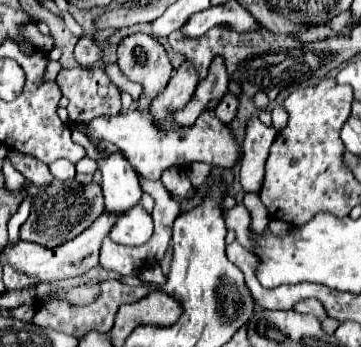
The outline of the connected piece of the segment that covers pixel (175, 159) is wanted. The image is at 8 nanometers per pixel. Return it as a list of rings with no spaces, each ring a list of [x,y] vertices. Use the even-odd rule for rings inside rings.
[[[128,110],[126,114],[120,114],[120,116],[94,118],[88,124],[88,128],[94,140],[98,138],[98,140],[108,140],[116,144],[126,154],[130,164],[148,180],[160,180],[162,172],[170,166],[186,168],[192,162],[206,162],[210,166],[228,170],[228,168],[234,168],[234,164],[240,160],[240,154],[242,154],[240,142],[236,140],[232,130],[226,124],[222,124],[214,112],[208,112],[208,110],[200,114],[194,126],[188,126],[188,128],[180,126],[176,130],[164,130],[156,126],[152,116],[140,110]]]

